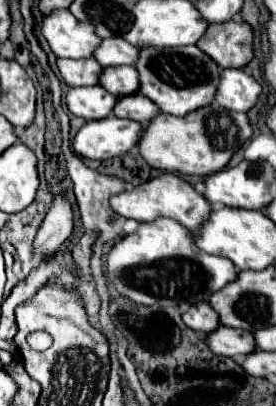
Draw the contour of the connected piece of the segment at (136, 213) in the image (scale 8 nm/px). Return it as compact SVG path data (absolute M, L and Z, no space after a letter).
M162 174L158 178L142 182L140 186L136 186L132 190L124 190L120 194L114 194L110 198L110 206L116 214L120 214L124 218L148 222L148 220L156 220L160 216L166 216L166 218L180 222L188 230L192 230L194 226L200 226L212 210L210 204L206 202L206 198L202 194L198 194L192 184L188 184L184 178L180 178L176 174Z

